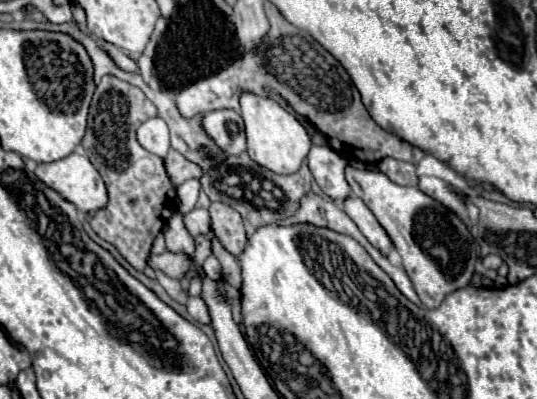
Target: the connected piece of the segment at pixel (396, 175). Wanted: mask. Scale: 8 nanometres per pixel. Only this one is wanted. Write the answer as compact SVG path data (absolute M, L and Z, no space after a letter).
M385 158L379 164L379 170L393 182L399 182L401 186L415 186L417 176L415 176L415 166L409 162L399 162L393 158Z

